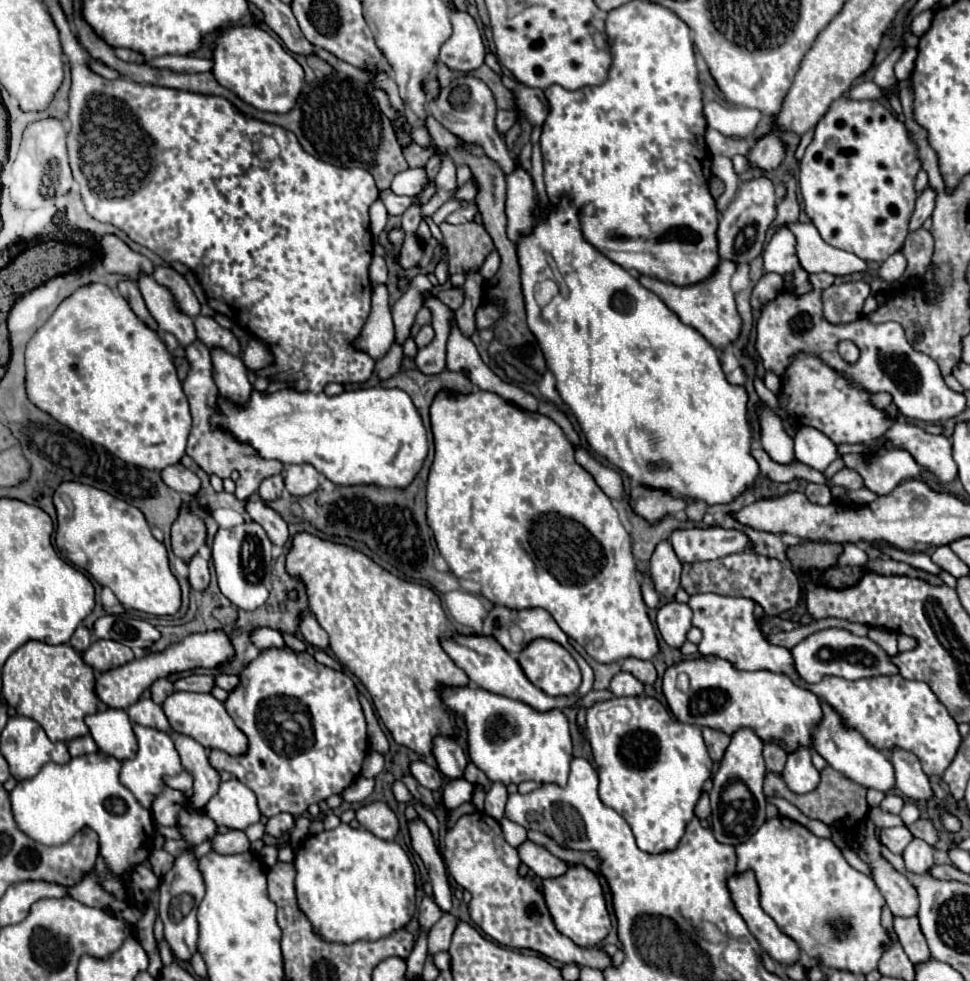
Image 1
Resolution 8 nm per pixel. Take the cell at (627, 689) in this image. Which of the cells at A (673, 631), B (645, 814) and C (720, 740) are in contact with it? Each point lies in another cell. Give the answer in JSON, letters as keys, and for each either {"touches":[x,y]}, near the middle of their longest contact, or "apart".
{"A":"apart","B":{"touches":[629,696]},"C":"apart"}

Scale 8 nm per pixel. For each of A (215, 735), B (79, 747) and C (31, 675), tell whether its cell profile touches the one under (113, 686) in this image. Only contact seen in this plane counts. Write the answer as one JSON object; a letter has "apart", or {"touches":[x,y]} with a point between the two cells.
{"A":"apart","B":"apart","C":{"touches":[95,689]}}

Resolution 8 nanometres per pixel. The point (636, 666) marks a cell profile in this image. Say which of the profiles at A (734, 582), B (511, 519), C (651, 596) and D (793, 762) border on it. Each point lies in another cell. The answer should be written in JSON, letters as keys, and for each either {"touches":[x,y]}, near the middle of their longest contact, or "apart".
{"A":"apart","B":{"touches":[635,658]},"C":"apart","D":"apart"}

